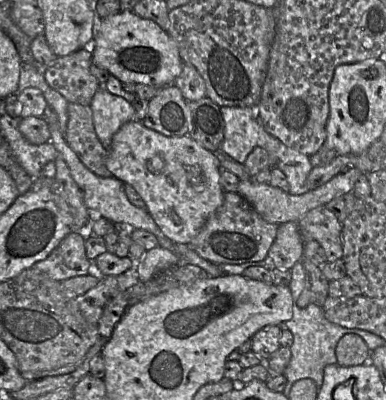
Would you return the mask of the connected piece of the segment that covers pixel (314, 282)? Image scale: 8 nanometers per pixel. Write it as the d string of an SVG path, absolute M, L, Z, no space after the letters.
M303 257L305 287L298 298L298 306L304 308L311 303L322 307L328 297L329 280L322 274L318 265Z

